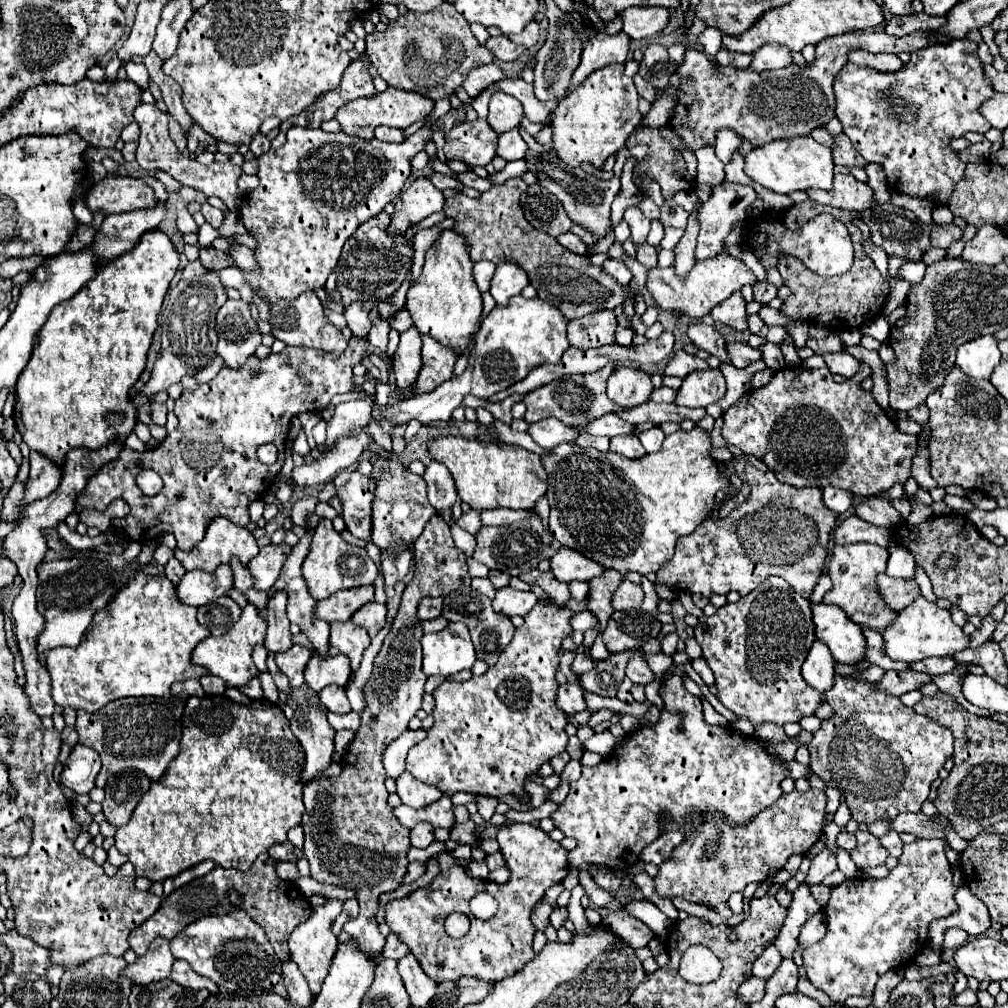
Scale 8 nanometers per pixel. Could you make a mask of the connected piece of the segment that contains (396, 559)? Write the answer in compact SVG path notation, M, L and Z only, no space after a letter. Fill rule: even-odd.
M372 457L374 465L374 479L378 481L376 499L372 505L372 541L382 551L382 575L384 575L384 593L386 593L386 607L388 617L386 623L392 625L394 615L400 607L400 597L404 587L412 581L412 567L414 567L414 543L420 537L424 525L436 511L428 505L426 497L426 481L420 475L410 473L394 459Z

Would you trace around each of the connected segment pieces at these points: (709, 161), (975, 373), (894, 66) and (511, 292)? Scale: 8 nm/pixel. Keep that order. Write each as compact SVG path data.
M700 147L694 151L698 159L698 173L696 173L696 185L718 185L724 181L724 163L716 157L714 147Z
M992 335L976 337L976 341L968 341L960 345L956 357L956 365L962 369L962 373L966 373L976 381L990 379L998 363L1000 363L998 341Z
M852 51L848 55L850 63L862 65L876 69L880 73L896 73L904 67L904 63L898 59L898 55L888 55L888 53L866 53L866 51Z
M506 261L504 265L498 265L490 285L490 293L496 305L506 305L508 299L518 295L528 283L528 273L524 273L520 265L512 265L510 261Z

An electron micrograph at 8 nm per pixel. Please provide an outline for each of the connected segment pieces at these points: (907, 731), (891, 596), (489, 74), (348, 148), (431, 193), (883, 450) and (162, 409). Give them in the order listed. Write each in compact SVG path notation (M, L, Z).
M834 677L832 689L824 693L826 701L834 709L834 717L822 721L822 727L814 733L810 743L810 769L828 785L838 789L846 797L846 805L852 811L852 819L858 823L872 825L874 821L894 819L900 813L920 811L928 799L932 781L938 771L952 757L952 733L932 721L930 717L918 715L912 707L906 707L898 697L888 697L872 689L872 683L858 683L850 677Z
M880 573L878 589L880 589L880 595L884 597L886 605L890 609L898 609L898 611L908 607L920 595L920 587L914 579L908 581L902 577L888 577L886 573Z
M490 63L490 65L482 65L482 67L472 69L472 71L468 73L466 81L462 83L462 87L466 89L466 93L468 93L470 97L476 97L476 95L480 95L486 87L490 87L490 85L496 83L496 81L500 81L502 77L504 77L502 69L500 69L498 65L494 65L494 63Z
M472 101L462 103L458 109L450 109L450 113L444 117L428 117L428 121L400 145L382 143L378 139L358 139L342 131L326 133L312 127L290 127L286 133L286 143L282 147L272 147L258 157L260 187L242 201L240 217L258 239L258 249L254 253L260 265L260 273L242 271L250 287L258 287L260 295L268 297L270 303L276 303L280 299L296 299L304 291L324 287L328 275L334 271L342 255L346 239L352 237L360 223L380 213L402 193L408 177L412 175L414 155L426 149L426 143L432 141L434 131L448 133L454 125L466 121L468 105L472 105Z
M428 177L416 179L396 201L396 211L388 227L390 237L404 235L410 227L418 225L428 215L444 207L444 195L430 183Z
M864 363L852 379L840 383L832 379L828 367L780 369L768 385L748 391L724 413L722 437L746 455L762 459L782 483L794 487L832 485L872 497L894 483L904 485L910 479L918 437L898 431L874 397L860 389L864 377L870 377L870 367Z
M152 403L152 421L156 425L166 425L166 403Z

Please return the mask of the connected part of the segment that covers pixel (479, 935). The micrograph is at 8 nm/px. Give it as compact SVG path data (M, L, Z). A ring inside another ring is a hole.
M530 823L502 825L496 839L512 871L508 883L498 885L488 879L472 879L454 857L442 851L434 857L440 863L440 873L426 887L386 903L386 923L390 931L396 931L400 941L410 947L424 973L436 983L456 981L462 975L500 981L518 973L534 957L532 937L536 929L530 921L530 911L544 897L548 887L562 883L568 875L568 851ZM480 891L488 891L498 901L498 913L486 921L474 919L468 909L468 901ZM452 911L466 913L472 921L470 931L460 939L452 939L444 933L444 919Z

